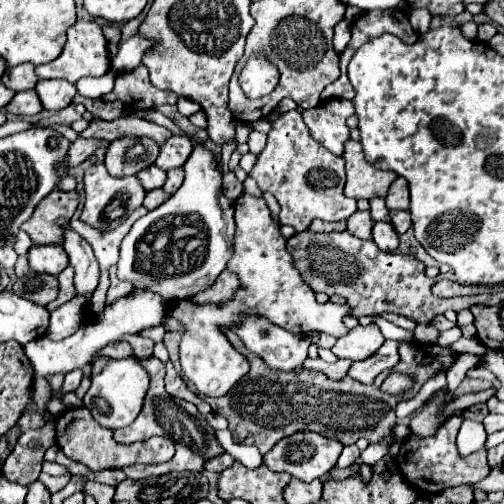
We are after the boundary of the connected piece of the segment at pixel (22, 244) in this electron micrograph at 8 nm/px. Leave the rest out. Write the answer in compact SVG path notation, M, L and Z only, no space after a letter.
M18 232L18 236L16 236L16 244L14 244L16 254L18 254L18 256L26 256L26 254L30 252L32 246L34 246L34 244L32 244L30 236L28 236L26 232Z

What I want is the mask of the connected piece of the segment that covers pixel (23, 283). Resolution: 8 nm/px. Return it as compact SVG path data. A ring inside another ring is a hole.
M30 272L30 274L22 276L22 278L18 278L14 282L14 286L12 286L12 290L18 296L22 296L26 300L32 300L32 302L36 302L40 306L46 306L48 302L56 300L58 288L60 288L60 284L58 284L56 276L36 274L36 272Z

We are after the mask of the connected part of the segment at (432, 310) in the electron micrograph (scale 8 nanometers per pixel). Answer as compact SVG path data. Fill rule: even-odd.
M308 232L308 248L292 250L294 266L300 270L304 282L314 292L324 292L328 296L338 294L348 300L354 308L354 316L370 316L394 312L406 316L418 324L428 324L434 316L444 314L446 310L466 310L473 305L498 305L499 298L490 295L458 296L458 298L436 298L430 288L438 282L438 278L428 278L424 274L424 264L414 256L382 252L376 248L372 240L360 240L348 232L330 232L330 234L314 234Z

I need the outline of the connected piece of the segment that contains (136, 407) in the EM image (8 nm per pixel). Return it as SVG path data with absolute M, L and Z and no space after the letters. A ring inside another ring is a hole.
M122 358L122 360L110 360L108 366L92 378L92 386L84 396L84 406L92 412L96 422L104 428L116 430L132 424L142 408L144 394L148 390L148 374L146 370L136 362L136 358Z

